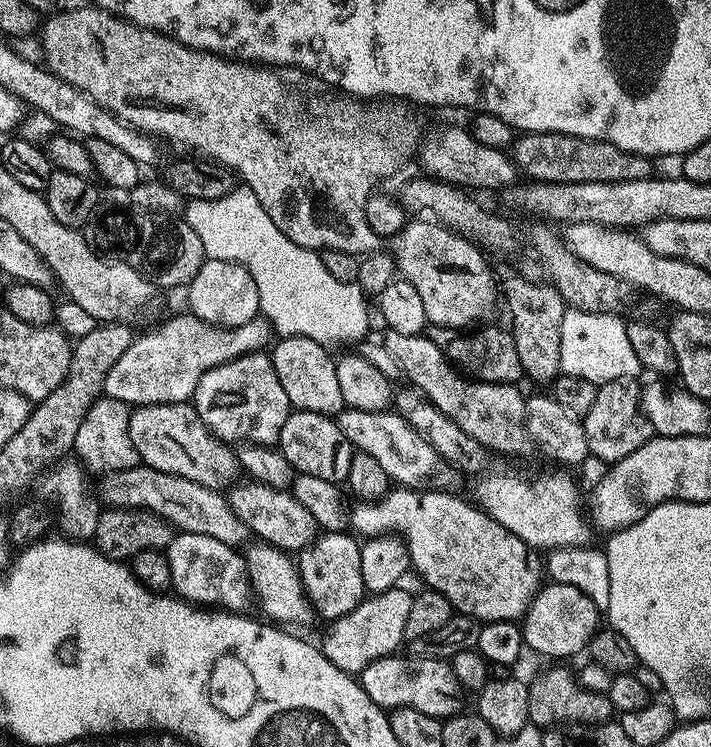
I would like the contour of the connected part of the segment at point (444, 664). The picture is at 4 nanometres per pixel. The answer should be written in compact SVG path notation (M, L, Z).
M393 654L378 662L370 662L366 670L358 673L361 686L370 694L370 698L385 710L413 708L422 710L437 718L447 718L461 711L460 694L462 687L452 673L452 665L446 660L435 660L425 656Z

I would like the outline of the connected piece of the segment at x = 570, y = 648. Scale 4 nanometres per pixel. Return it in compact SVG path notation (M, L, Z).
M545 583L530 602L522 617L524 643L541 658L547 656L576 656L587 649L590 638L601 627L602 612L574 586Z

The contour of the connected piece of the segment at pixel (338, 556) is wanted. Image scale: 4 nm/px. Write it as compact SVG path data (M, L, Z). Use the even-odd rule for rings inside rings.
M347 531L324 532L298 553L300 581L304 592L308 595L315 613L319 617L325 616L325 621L328 622L350 614L350 610L354 610L366 599L360 544L355 535L348 535Z

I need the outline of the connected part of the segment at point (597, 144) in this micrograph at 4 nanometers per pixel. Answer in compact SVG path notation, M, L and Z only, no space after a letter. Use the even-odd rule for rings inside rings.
M525 132L515 141L510 155L517 169L529 176L529 181L541 184L638 182L651 180L654 176L653 161L647 156L627 152L605 140L591 140L561 132Z

